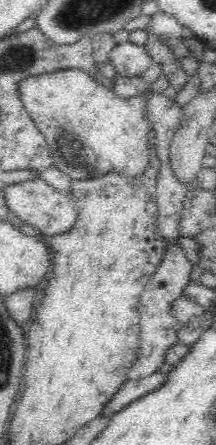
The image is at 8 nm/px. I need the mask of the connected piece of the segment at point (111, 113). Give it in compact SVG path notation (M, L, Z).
M77 69L58 70L50 74L40 74L24 78L20 82L19 94L23 107L32 117L51 150L53 166L62 170L72 180L88 180L93 177L118 173L122 177L135 178L146 171L150 163L150 132L151 123L146 115L148 94L163 91L170 86L166 75L160 76L149 85L149 90L141 96L118 98L109 84L95 80L86 72Z

